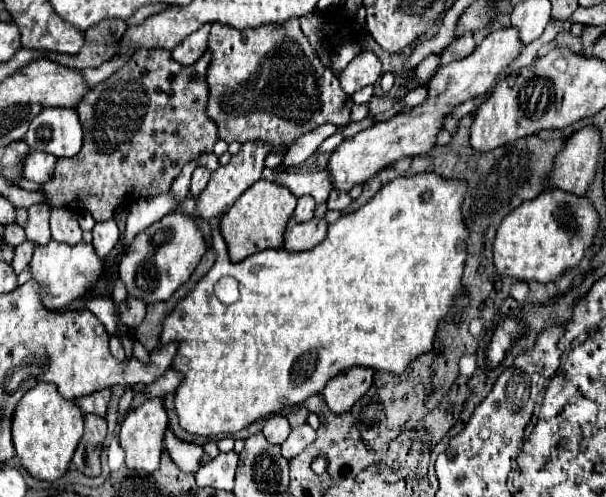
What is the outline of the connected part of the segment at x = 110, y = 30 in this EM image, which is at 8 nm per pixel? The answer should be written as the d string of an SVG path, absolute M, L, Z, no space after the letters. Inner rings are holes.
M103 20L101 24L95 24L85 32L85 48L81 48L79 54L69 56L69 54L57 54L57 52L45 52L49 60L55 60L57 64L61 62L67 68L75 70L85 70L85 68L97 68L103 62L107 62L115 50L119 38L125 34L127 26L123 20Z

